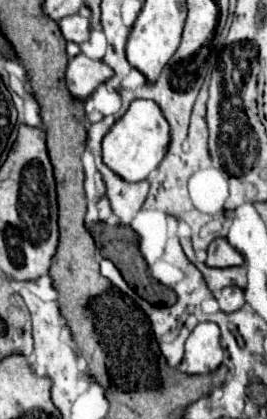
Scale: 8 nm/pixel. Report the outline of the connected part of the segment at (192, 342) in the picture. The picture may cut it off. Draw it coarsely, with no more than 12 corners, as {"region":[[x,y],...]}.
{"region":[[199,323],[185,343],[185,373],[223,363],[215,323]]}

